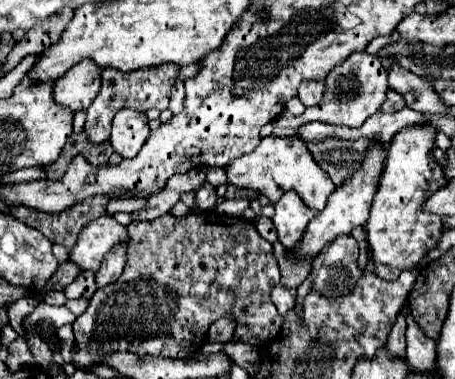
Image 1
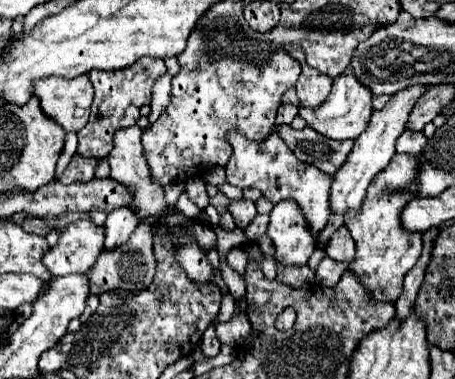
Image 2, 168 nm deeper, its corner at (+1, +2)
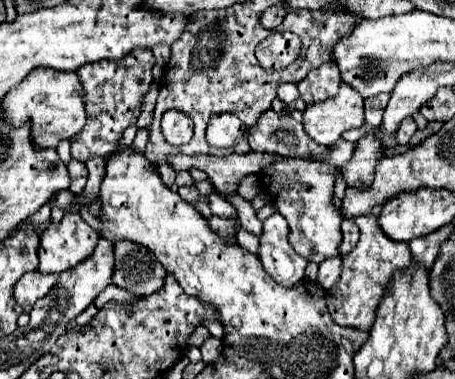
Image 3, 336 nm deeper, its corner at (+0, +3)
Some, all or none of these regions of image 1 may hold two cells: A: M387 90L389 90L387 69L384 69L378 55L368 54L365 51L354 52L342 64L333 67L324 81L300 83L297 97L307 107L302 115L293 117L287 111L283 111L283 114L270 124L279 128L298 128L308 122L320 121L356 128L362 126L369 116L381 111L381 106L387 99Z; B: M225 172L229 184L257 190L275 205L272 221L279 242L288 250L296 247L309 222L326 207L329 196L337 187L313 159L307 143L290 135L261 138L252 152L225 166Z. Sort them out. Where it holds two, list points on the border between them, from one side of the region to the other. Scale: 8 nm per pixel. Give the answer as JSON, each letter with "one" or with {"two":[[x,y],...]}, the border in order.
{"A":{"two":[[323,81],[324,86],[319,101],[307,107]]},"B":{"two":[[273,203],[286,191],[293,190],[308,206],[318,211]]}}

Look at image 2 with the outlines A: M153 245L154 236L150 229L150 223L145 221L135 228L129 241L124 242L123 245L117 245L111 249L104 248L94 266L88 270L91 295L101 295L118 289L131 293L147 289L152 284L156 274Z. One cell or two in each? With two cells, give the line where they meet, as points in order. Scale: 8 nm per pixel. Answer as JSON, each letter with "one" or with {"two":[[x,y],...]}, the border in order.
{"A":"one"}

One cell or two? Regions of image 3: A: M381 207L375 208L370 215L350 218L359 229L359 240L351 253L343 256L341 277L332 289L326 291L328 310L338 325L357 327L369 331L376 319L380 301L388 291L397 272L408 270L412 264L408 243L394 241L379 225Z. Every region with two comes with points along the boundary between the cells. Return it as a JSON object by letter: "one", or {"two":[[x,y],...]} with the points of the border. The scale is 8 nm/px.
{"A":"one"}

